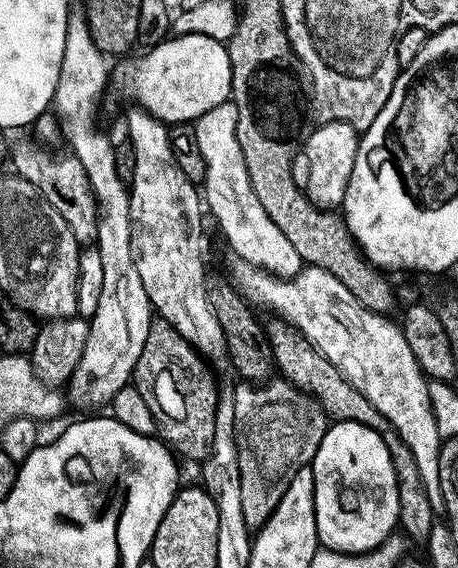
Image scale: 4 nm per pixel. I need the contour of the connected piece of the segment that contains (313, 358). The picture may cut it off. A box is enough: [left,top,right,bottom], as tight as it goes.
[269,321,437,540]

